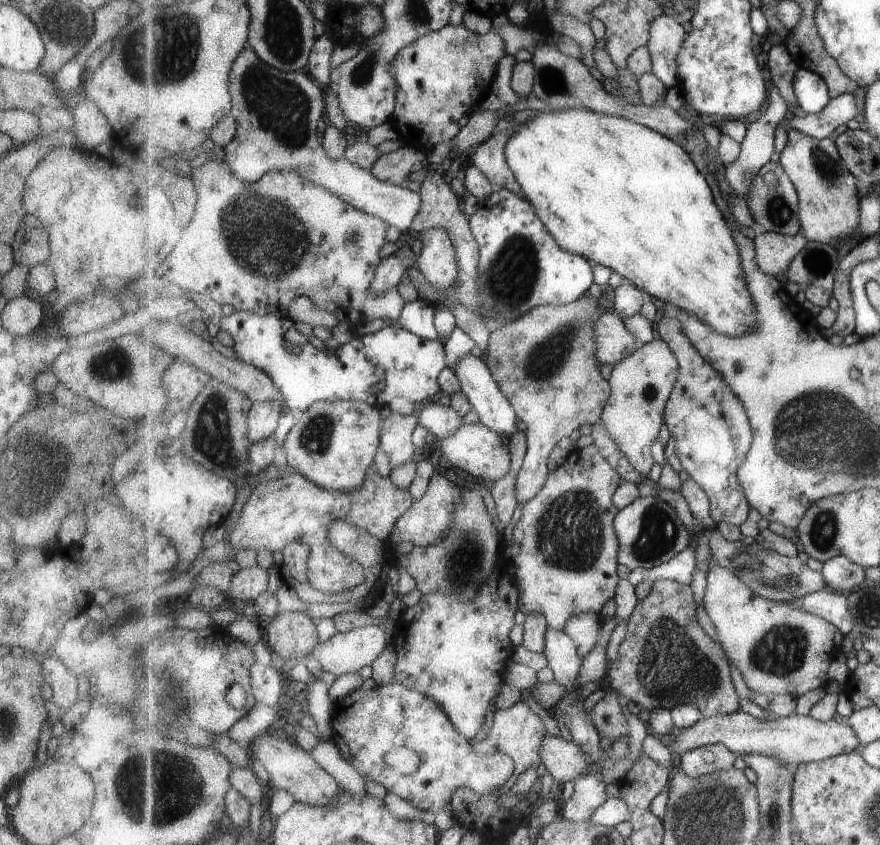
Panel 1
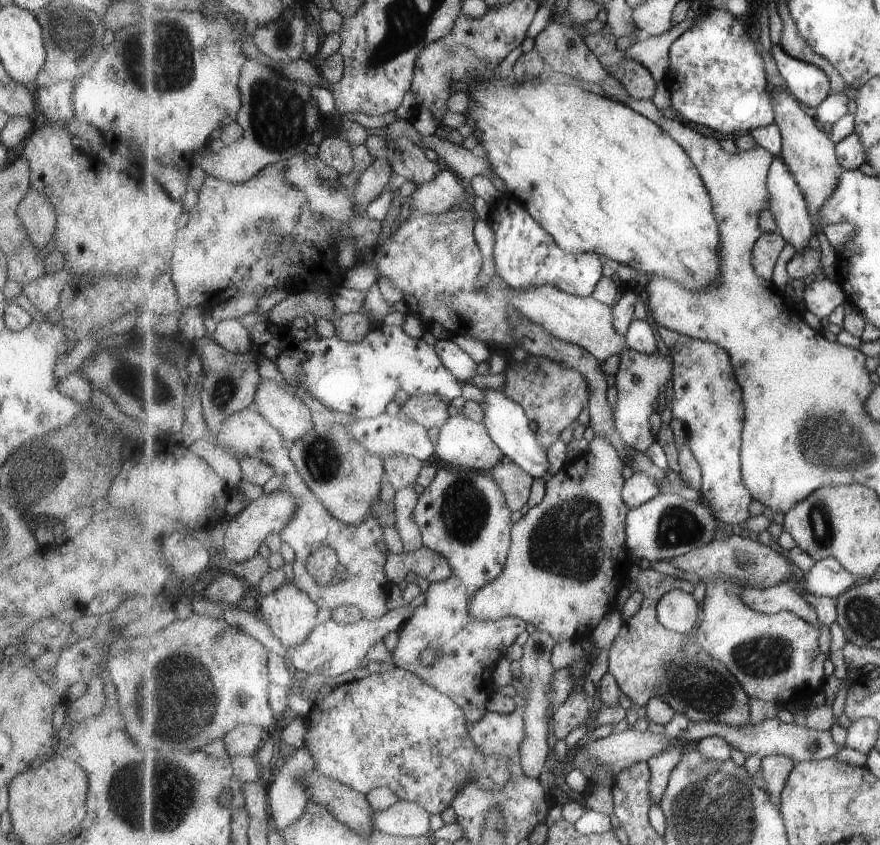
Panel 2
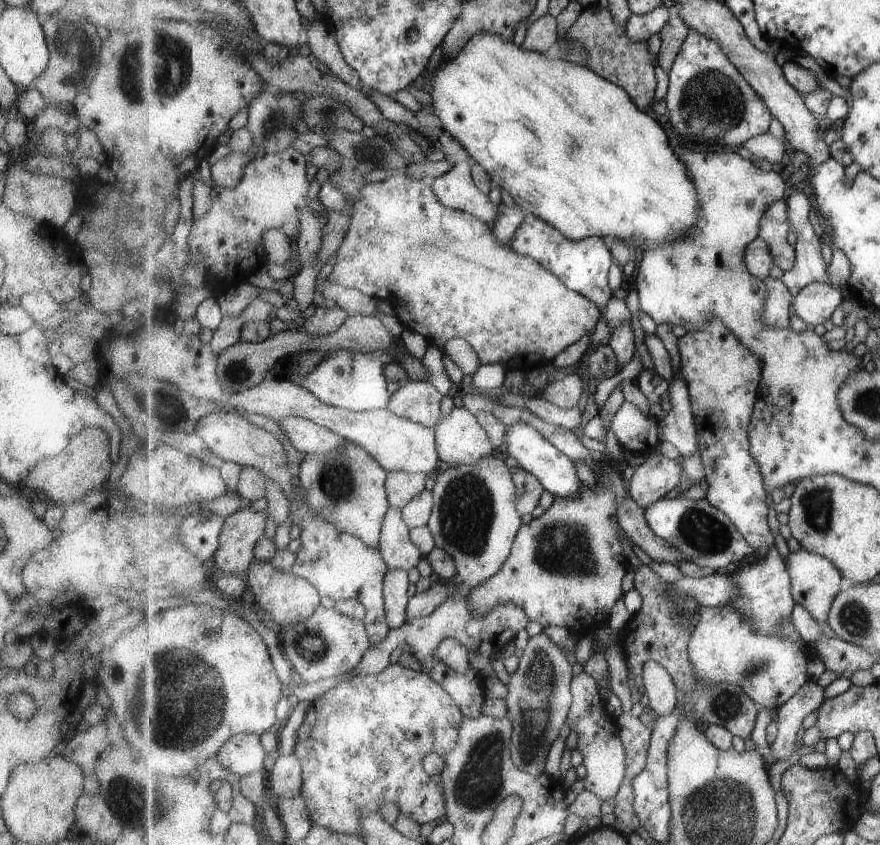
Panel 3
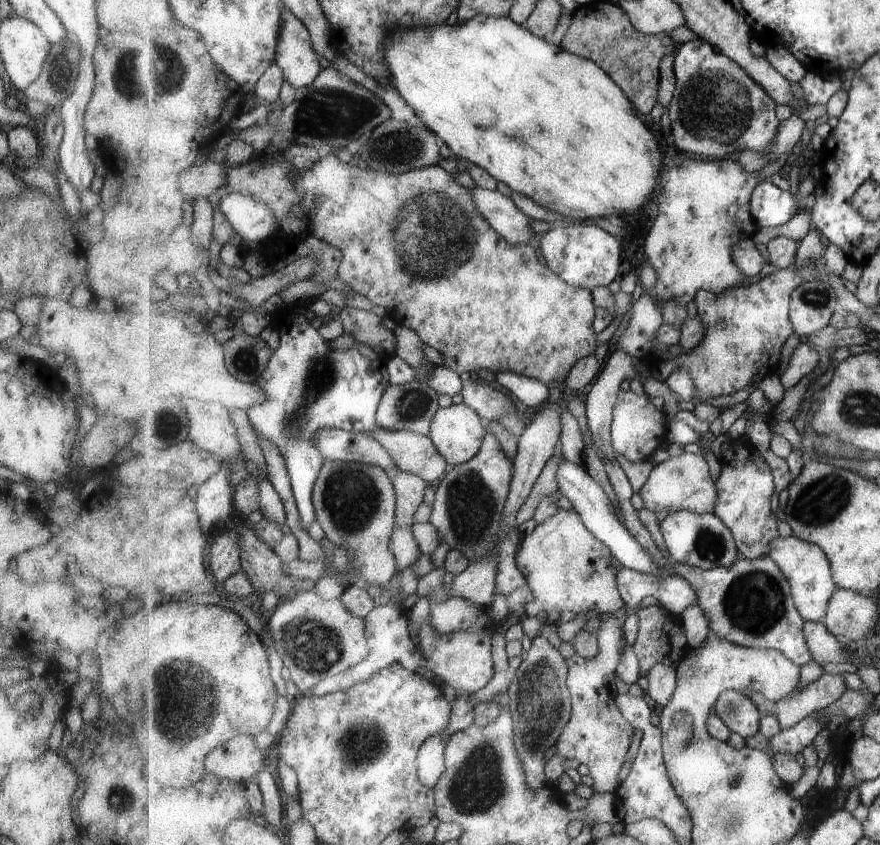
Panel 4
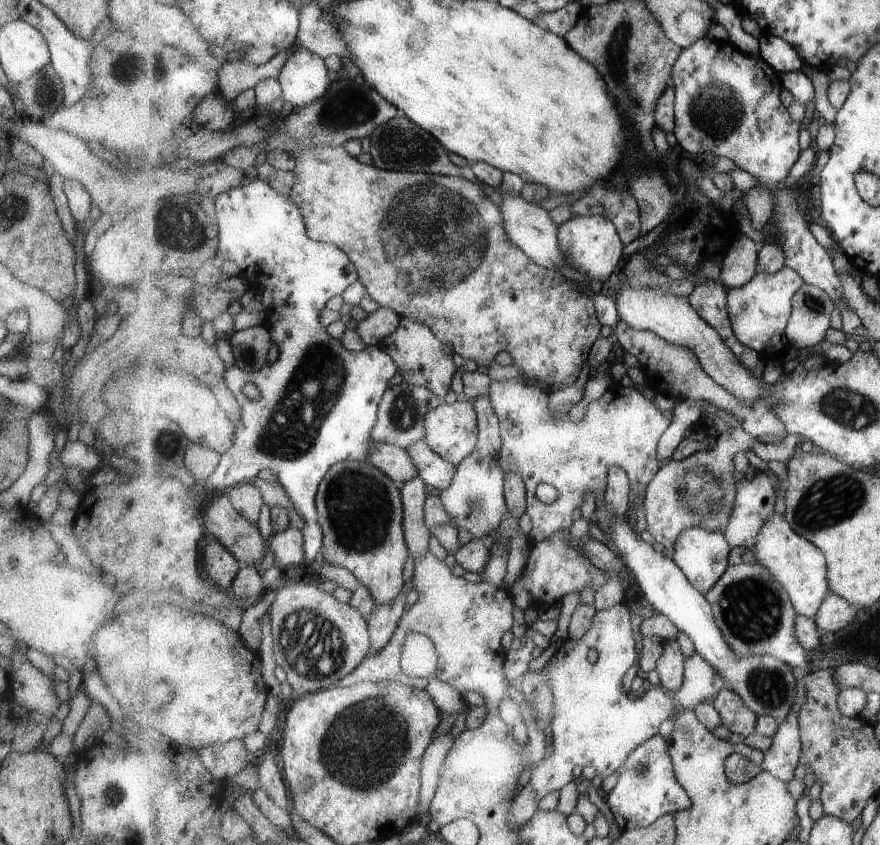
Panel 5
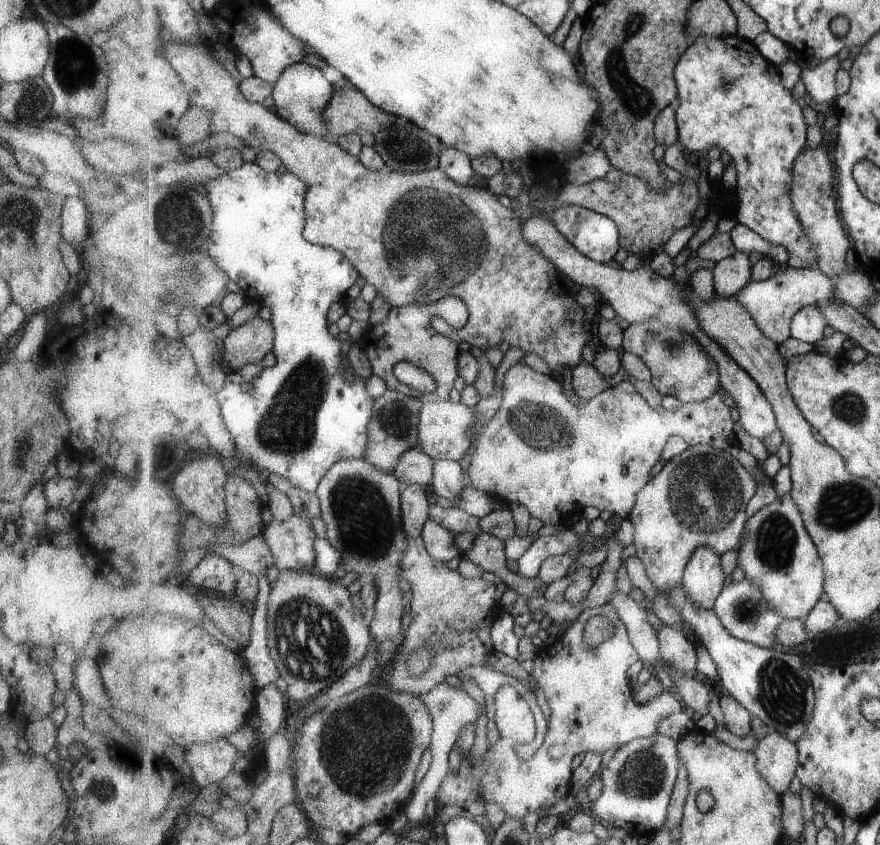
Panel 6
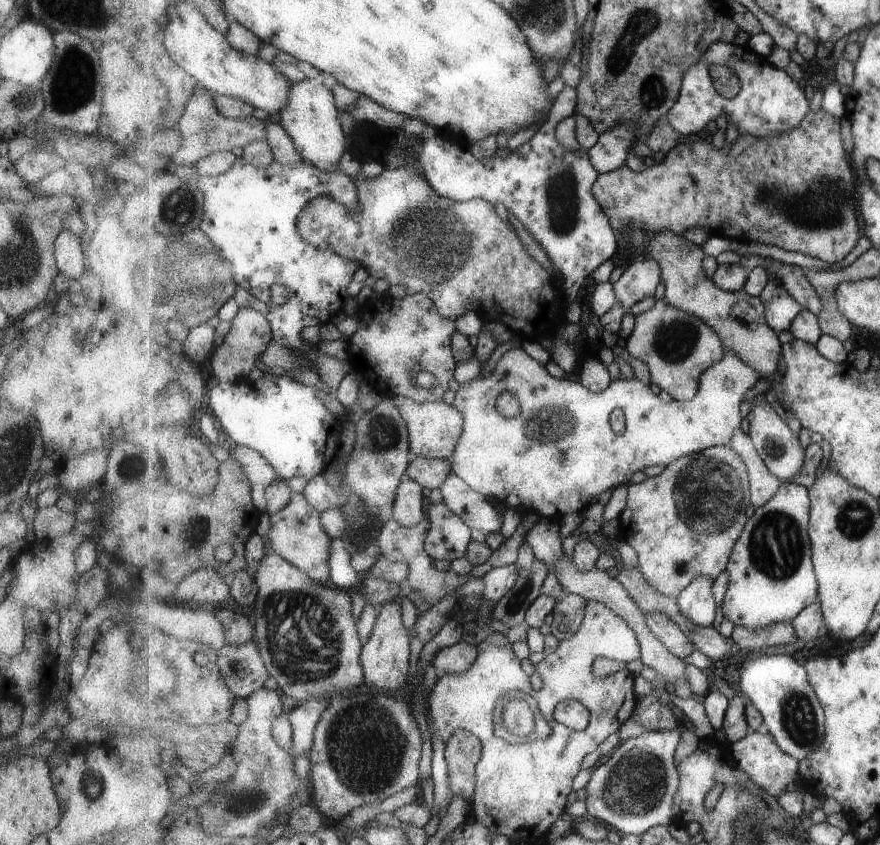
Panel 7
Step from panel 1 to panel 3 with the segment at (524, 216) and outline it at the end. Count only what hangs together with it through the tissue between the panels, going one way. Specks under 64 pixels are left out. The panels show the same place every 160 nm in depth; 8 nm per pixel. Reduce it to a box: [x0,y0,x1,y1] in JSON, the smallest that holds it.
[509,213,616,316]

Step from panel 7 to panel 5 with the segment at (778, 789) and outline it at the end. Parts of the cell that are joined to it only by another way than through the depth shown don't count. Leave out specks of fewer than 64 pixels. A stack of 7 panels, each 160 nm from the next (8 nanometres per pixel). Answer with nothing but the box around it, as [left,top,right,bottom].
[762,710,802,781]

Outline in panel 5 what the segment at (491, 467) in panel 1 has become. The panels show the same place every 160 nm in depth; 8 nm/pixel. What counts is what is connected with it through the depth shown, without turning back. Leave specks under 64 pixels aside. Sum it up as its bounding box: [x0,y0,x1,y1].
[425,401,480,464]

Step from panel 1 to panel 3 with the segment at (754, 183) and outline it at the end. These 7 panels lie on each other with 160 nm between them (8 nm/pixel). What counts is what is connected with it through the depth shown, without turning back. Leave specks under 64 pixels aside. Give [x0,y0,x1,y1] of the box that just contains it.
[781,191,829,298]

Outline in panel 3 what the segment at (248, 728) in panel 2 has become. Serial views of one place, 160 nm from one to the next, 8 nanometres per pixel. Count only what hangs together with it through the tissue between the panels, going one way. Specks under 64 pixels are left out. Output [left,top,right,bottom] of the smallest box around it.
[217,733,265,776]

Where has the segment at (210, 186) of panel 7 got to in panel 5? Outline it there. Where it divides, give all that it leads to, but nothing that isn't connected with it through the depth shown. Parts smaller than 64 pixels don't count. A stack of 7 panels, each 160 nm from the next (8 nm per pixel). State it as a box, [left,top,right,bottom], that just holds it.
[201,179,399,564]

